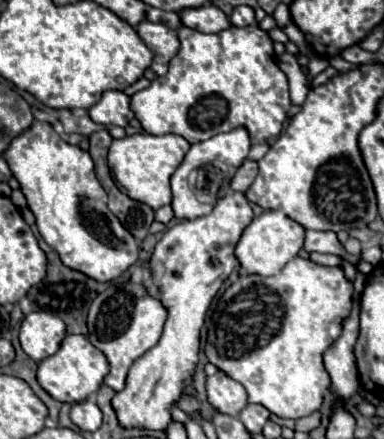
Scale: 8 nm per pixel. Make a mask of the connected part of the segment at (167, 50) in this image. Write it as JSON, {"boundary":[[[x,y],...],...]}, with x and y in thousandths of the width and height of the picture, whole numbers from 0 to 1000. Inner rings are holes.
{"boundary":[[[372,48],[357,57],[362,84],[378,93],[378,103],[401,121],[406,144],[438,146],[445,130],[466,116],[466,89],[461,71],[440,66],[424,52],[398,52],[398,48]]]}

